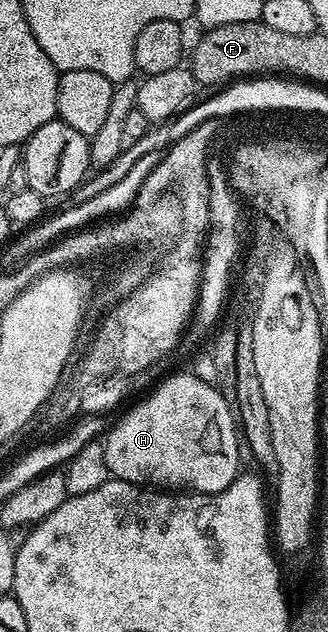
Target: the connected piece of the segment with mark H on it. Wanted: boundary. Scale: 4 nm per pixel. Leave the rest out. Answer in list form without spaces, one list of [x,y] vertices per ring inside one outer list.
[[[179,372],[176,376],[167,374],[142,399],[119,421],[115,420],[106,433],[105,462],[114,479],[140,486],[151,485],[159,490],[178,490],[183,494],[204,492],[208,496],[225,490],[240,475],[241,436],[237,431],[237,416],[210,379],[202,380],[191,372]]]

